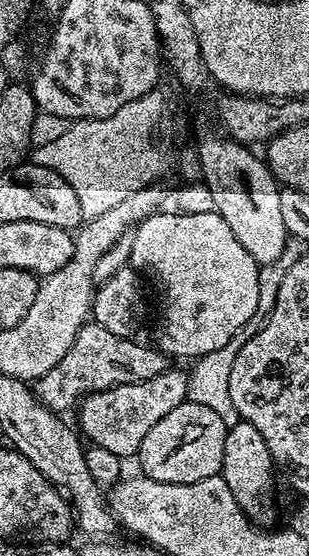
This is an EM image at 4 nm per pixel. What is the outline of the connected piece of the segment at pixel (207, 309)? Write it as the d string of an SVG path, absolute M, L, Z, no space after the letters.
M167 209L143 220L134 228L134 233L130 266L150 282L152 279L163 298L163 332L157 346L164 355L194 361L205 353L213 353L213 349L221 349L221 345L226 345L233 333L240 331L249 317L253 317L257 309L260 264L237 241L216 210L186 215Z

